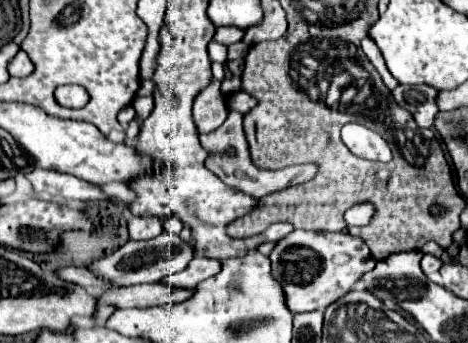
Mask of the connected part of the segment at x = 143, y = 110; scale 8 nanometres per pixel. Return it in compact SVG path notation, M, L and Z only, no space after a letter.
M136 97L132 107L136 109L136 119L142 123L150 115L150 111L154 107L154 99L152 97Z

